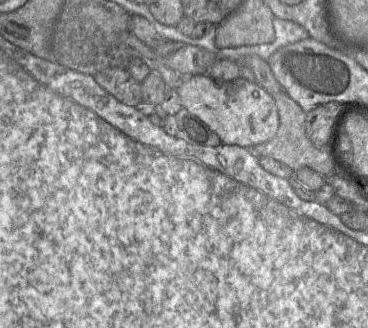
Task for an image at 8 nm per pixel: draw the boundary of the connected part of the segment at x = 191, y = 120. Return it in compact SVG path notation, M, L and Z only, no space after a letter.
M184 107L175 117L178 122L176 137L196 146L216 147L222 144L219 136L202 119Z

